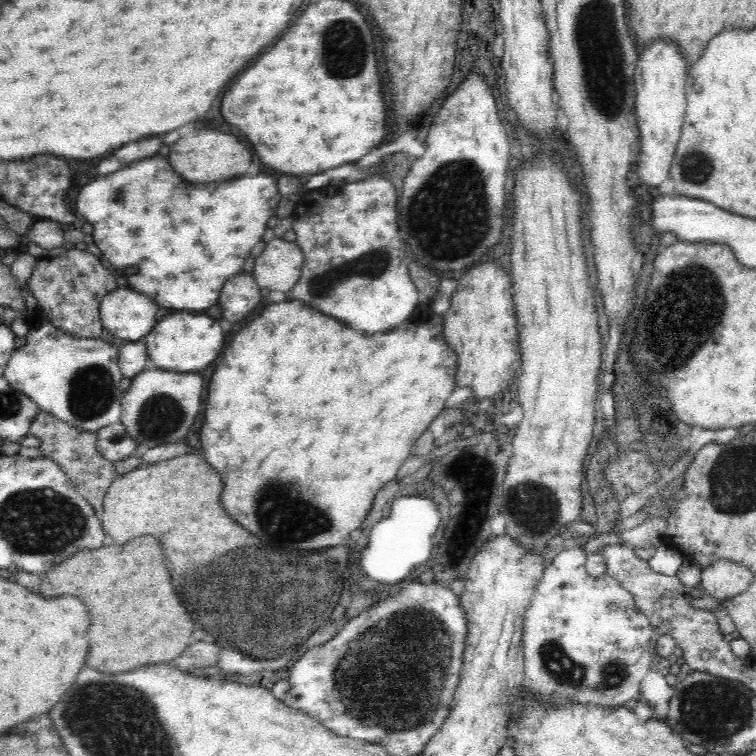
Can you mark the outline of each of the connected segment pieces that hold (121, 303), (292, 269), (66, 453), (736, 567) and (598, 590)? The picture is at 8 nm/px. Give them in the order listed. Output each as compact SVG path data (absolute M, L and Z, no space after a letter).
M118 287L101 299L101 323L114 338L136 342L156 326L158 305L146 294Z
M275 237L255 258L253 275L263 292L288 293L298 282L304 266L304 255L294 242Z
M39 411L30 424L27 436L34 436L40 440L39 450L48 455L48 458L51 458L70 477L79 493L92 505L102 522L104 497L116 474L113 462L106 460L96 450L97 434L84 432L49 412Z
M720 558L701 570L700 588L703 596L690 597L688 603L695 609L712 610L723 606L723 602L742 594L750 586L755 574L743 563Z
M574 546L559 552L544 569L523 622L523 682L543 694L562 694L562 697L572 694L573 700L586 704L625 707L629 701L641 700L639 684L652 664L649 645L655 632L647 615L638 609L633 596L616 579L606 574L596 578L587 573L586 557L582 547Z

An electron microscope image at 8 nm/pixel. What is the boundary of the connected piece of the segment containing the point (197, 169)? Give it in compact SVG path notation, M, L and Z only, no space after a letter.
M196 134L190 138L180 138L172 150L170 150L170 166L174 173L180 174L184 180L188 182L222 182L222 180L230 180L236 178L240 174L244 174L252 162L252 154L248 152L246 146L242 146L234 136L230 134Z

